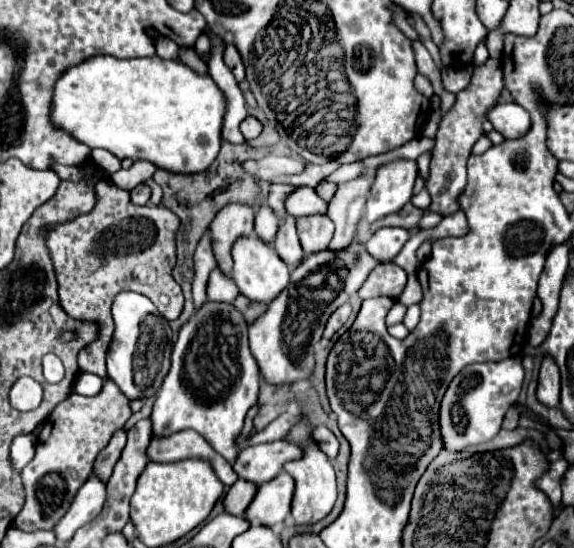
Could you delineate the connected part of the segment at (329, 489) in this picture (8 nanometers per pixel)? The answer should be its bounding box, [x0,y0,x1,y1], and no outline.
[284,418,336,524]

